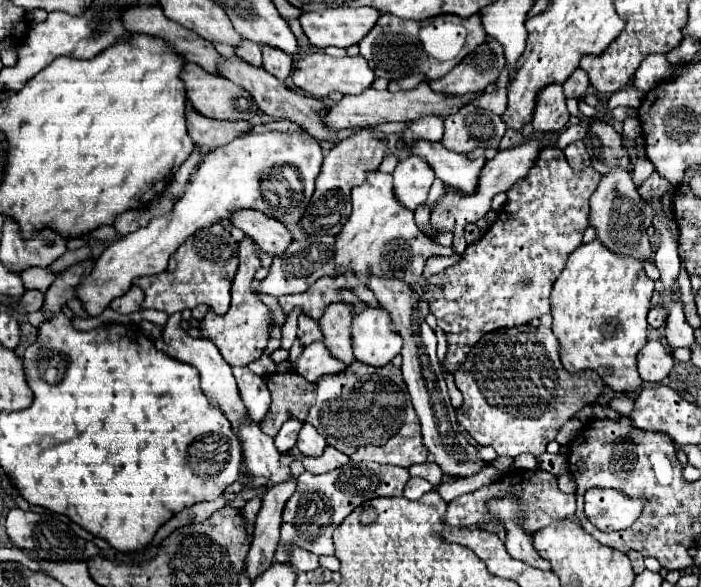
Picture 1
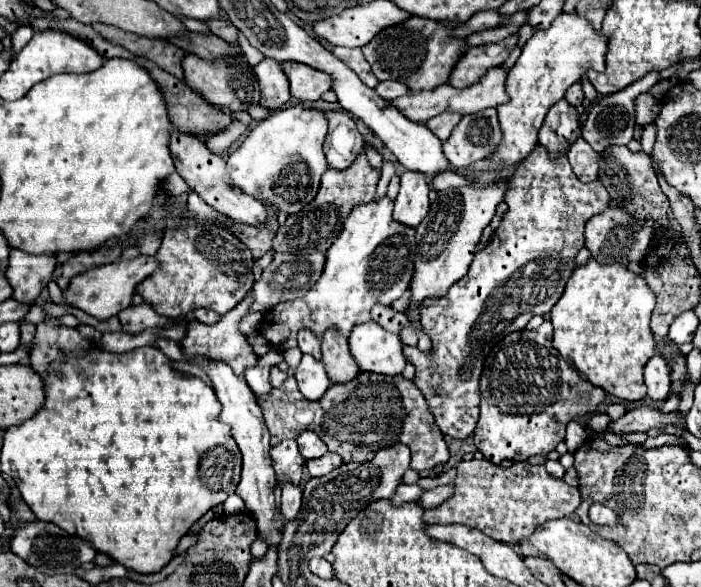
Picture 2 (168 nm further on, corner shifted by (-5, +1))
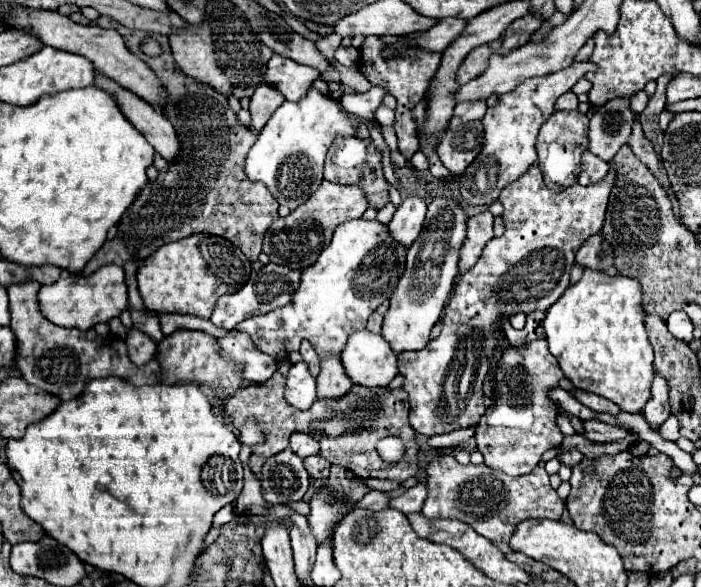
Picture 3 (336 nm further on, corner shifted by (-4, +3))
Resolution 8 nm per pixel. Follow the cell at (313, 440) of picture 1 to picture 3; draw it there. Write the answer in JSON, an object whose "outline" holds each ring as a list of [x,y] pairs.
{"outline":[[[294,433],[294,435],[290,437],[290,449],[292,449],[298,457],[306,459],[306,457],[310,457],[310,455],[318,455],[320,445],[318,445],[318,441],[316,441],[314,437],[310,437],[310,435]]]}

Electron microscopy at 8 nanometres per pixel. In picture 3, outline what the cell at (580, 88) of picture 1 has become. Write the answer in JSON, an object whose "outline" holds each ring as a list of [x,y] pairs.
{"outline":[[[572,91],[564,93],[558,101],[556,101],[556,111],[570,111],[570,109],[578,109],[578,99]]]}

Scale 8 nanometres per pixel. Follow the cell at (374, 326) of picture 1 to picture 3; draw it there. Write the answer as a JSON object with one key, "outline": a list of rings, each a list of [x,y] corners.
{"outline":[[[368,329],[350,335],[340,359],[354,385],[386,387],[398,375],[398,357],[382,335]]]}

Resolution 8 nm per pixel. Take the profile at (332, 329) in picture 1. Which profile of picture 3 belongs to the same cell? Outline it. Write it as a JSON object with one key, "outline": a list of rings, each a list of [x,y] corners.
{"outline":[[[338,355],[322,359],[320,367],[322,367],[322,371],[316,379],[318,399],[340,399],[342,395],[346,395],[346,391],[350,391],[352,381],[346,379],[344,367],[342,367]]]}

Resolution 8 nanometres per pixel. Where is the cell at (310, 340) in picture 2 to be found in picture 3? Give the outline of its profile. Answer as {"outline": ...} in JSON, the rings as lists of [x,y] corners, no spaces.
{"outline":[[[304,341],[302,345],[300,345],[300,355],[302,355],[302,359],[304,359],[304,363],[310,367],[310,375],[318,375],[318,371],[320,371],[320,359],[318,359],[318,355],[316,355],[316,351],[310,347],[310,343],[308,341]]]}

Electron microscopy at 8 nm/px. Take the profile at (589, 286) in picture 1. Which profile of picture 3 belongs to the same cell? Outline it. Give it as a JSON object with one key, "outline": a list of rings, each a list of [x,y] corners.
{"outline":[[[586,269],[582,279],[568,287],[562,295],[562,299],[558,299],[558,303],[554,303],[554,307],[550,307],[550,311],[546,313],[546,319],[544,319],[544,331],[546,331],[546,341],[548,341],[548,349],[550,353],[558,359],[560,363],[560,369],[564,371],[564,377],[572,381],[572,385],[576,389],[586,389],[588,393],[596,393],[596,395],[602,395],[610,401],[614,401],[622,411],[626,413],[640,413],[646,405],[646,401],[650,399],[650,387],[652,387],[652,379],[654,379],[654,367],[652,367],[652,347],[650,347],[650,341],[648,341],[648,335],[646,335],[646,329],[644,329],[644,307],[642,307],[642,291],[640,291],[640,283],[636,279],[630,279],[630,277],[608,277],[604,273],[598,273],[598,271],[592,271],[592,269]]]}

